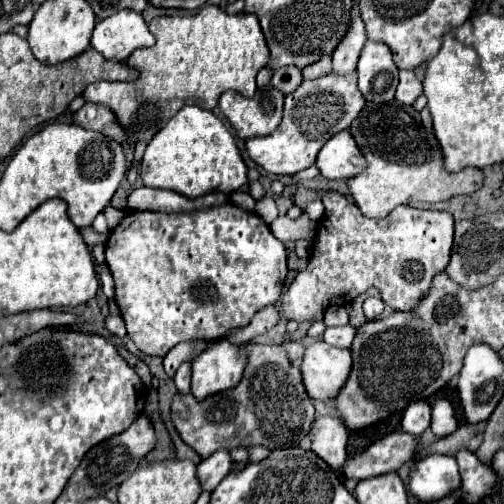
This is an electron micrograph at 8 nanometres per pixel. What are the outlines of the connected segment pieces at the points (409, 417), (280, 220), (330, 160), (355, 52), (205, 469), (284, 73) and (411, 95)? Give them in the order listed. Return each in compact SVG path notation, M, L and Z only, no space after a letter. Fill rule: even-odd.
M424 400L410 404L402 418L402 430L420 436L428 426L430 426L430 404Z
M278 216L270 230L280 242L296 242L296 240L312 240L314 238L316 222L312 222L308 216L298 216L296 220L290 220L288 216Z
M348 130L334 134L318 152L316 166L324 178L350 178L362 172L366 160Z
M354 6L354 24L350 24L350 34L346 34L346 40L342 40L342 46L338 46L332 54L334 74L350 76L356 70L356 62L358 62L364 42L366 42L364 24L358 14L358 8Z
M228 448L216 450L212 456L204 458L198 464L198 480L202 484L202 490L212 492L220 484L220 480L230 472L232 464L234 462L232 462L232 456L230 456Z
M294 66L280 68L280 70L276 70L274 76L272 76L272 86L278 88L284 96L292 94L300 84L302 84L302 74L300 74L300 70L294 68Z
M400 70L400 84L396 90L396 100L402 104L412 104L422 94L422 82L412 70Z

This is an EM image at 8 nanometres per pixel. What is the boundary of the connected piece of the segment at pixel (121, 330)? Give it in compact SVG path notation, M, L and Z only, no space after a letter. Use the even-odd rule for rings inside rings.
M108 316L106 318L106 328L118 336L118 338L124 338L126 336L126 328L124 328L124 320L120 316Z

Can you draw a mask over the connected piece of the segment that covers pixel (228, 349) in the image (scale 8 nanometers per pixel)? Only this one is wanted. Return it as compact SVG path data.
M216 340L208 350L192 360L192 394L206 398L238 384L248 364L244 346L228 340Z

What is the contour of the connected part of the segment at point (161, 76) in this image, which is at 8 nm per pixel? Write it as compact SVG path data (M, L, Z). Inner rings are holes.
M204 6L194 16L154 18L148 24L148 28L154 34L156 44L152 48L134 50L130 54L130 58L126 60L128 68L134 68L134 70L138 68L138 72L140 72L138 80L134 80L134 82L94 82L94 84L86 86L86 90L82 94L86 102L102 104L114 112L118 124L124 128L126 136L130 138L130 140L126 140L126 144L134 146L138 142L150 142L154 138L154 134L166 124L166 120L170 120L178 112L178 108L182 108L186 104L196 104L204 110L212 110L218 104L220 94L226 90L240 92L246 98L254 96L256 74L260 68L266 66L268 56L270 56L264 34L258 24L258 18L254 14L230 16L218 6Z

